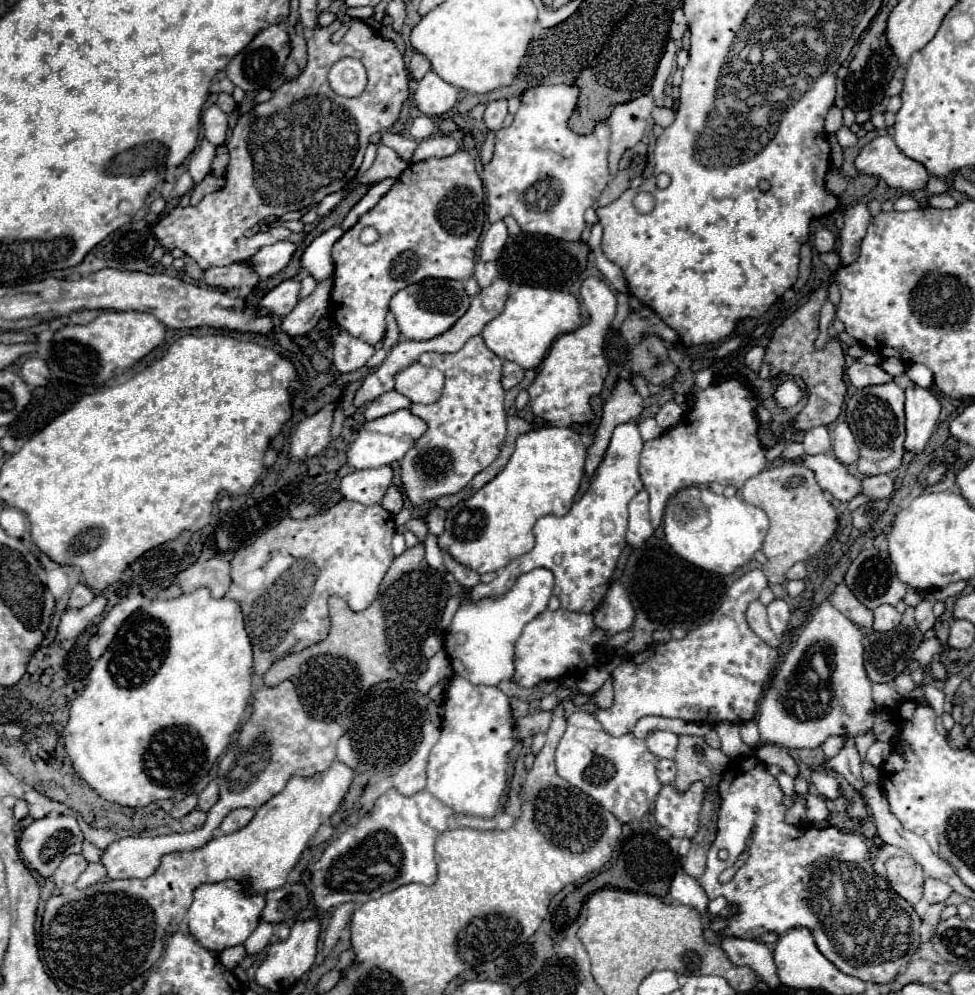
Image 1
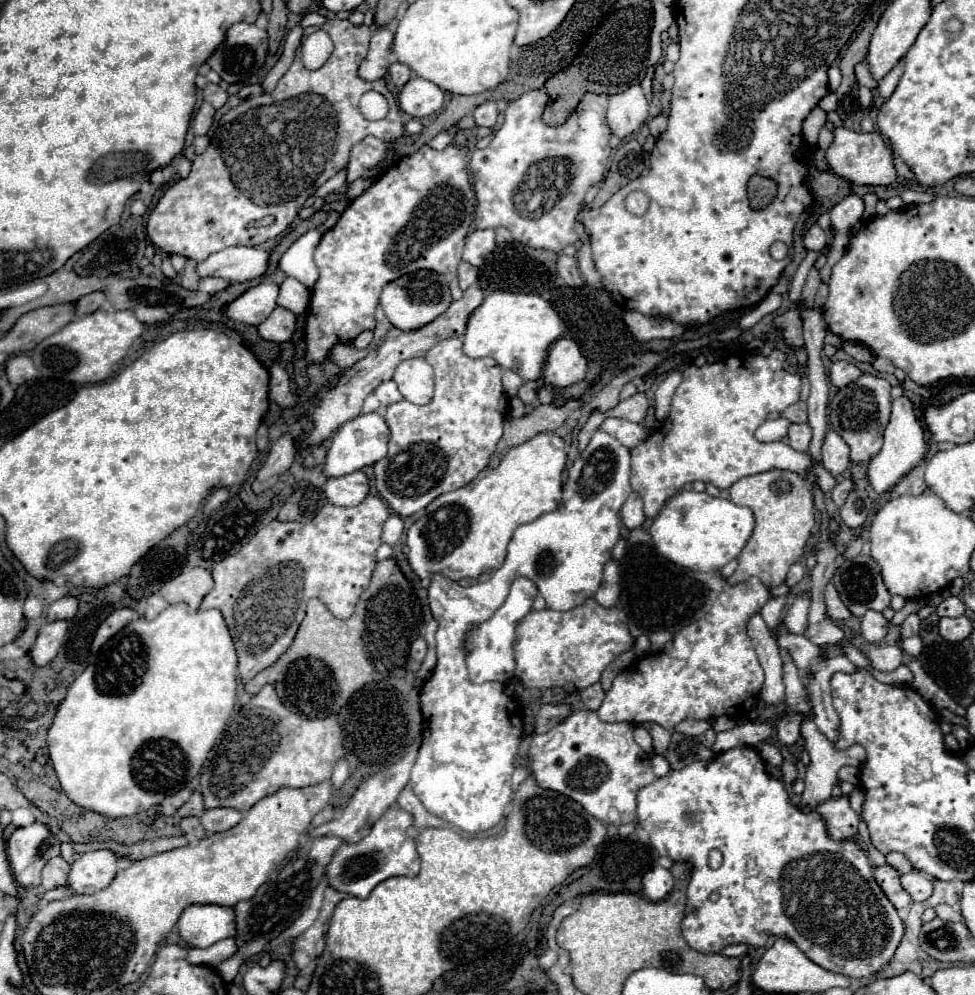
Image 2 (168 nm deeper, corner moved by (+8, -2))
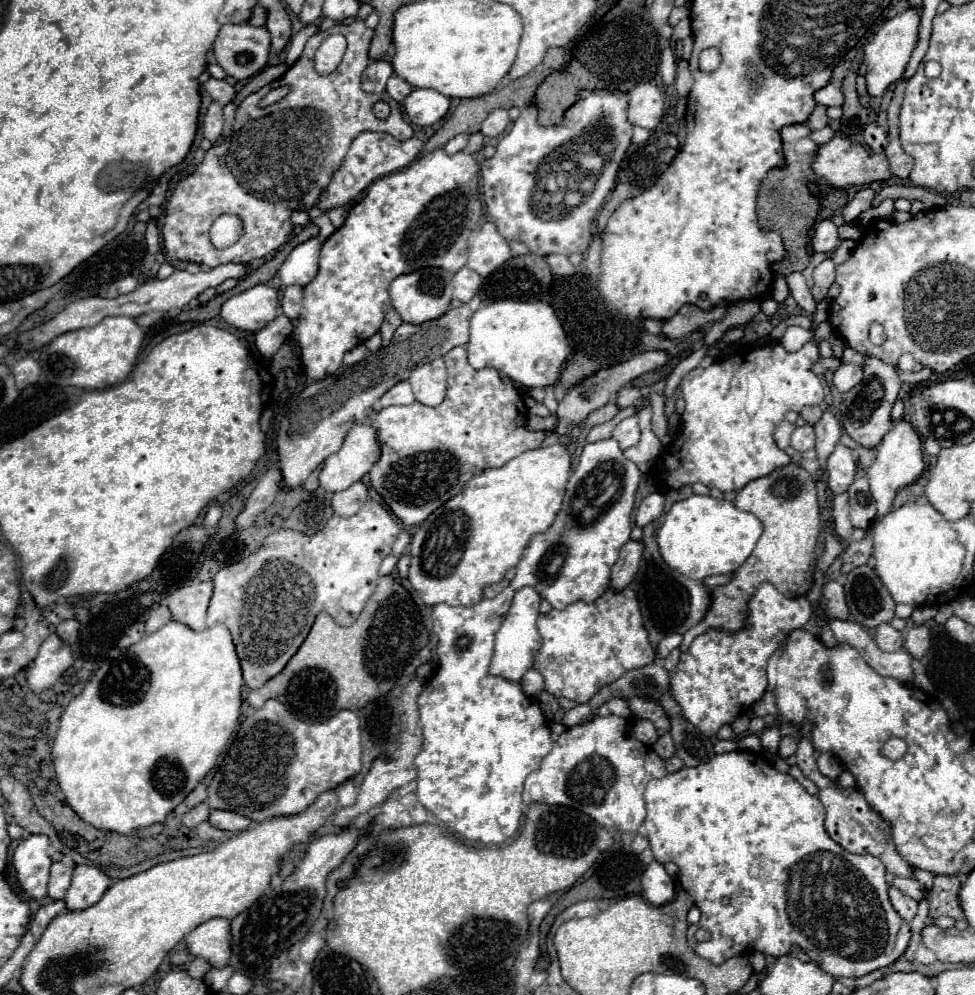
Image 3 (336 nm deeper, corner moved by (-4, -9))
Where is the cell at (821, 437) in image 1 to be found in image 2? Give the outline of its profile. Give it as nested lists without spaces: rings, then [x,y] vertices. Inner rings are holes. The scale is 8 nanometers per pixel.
[[[790,425],[788,431],[788,439],[790,439],[790,447],[796,451],[808,451],[808,443],[812,441],[812,429],[808,425]]]

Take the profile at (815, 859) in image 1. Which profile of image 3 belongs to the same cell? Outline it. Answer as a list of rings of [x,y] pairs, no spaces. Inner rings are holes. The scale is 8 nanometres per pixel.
[[[738,750],[738,752],[728,752],[728,754],[716,754],[710,762],[700,764],[700,766],[684,766],[682,770],[668,774],[664,778],[654,778],[648,782],[646,792],[644,792],[644,800],[646,800],[646,820],[644,826],[648,830],[648,840],[650,840],[650,848],[652,854],[658,862],[674,862],[678,866],[678,880],[682,884],[682,888],[692,896],[692,900],[696,902],[696,906],[702,912],[702,918],[698,924],[688,928],[688,944],[690,948],[710,960],[712,964],[722,964],[732,956],[744,954],[746,950],[758,950],[762,954],[780,958],[784,954],[790,954],[792,946],[800,946],[802,950],[806,950],[806,954],[810,956],[810,960],[814,964],[818,964],[824,972],[828,972],[834,978],[842,978],[842,976],[864,976],[872,970],[884,968],[894,964],[906,950],[908,942],[910,942],[910,928],[908,924],[898,916],[898,912],[892,908],[890,900],[888,900],[888,884],[886,884],[886,868],[880,862],[880,858],[870,856],[870,854],[852,854],[848,850],[844,850],[840,844],[836,844],[826,828],[824,828],[824,806],[820,802],[818,796],[812,796],[806,792],[806,788],[796,782],[790,774],[782,774],[778,772],[768,760],[764,760],[764,754],[756,754],[756,752],[748,752],[748,750]],[[696,928],[706,928],[712,936],[706,942],[696,942],[694,940],[694,932]]]

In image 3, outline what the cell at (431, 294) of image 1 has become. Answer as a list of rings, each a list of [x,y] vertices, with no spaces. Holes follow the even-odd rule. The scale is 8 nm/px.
[[[422,268],[410,274],[402,274],[394,278],[394,282],[390,284],[390,298],[392,298],[394,310],[400,314],[404,322],[422,324],[426,320],[440,318],[450,308],[452,274],[444,268]]]

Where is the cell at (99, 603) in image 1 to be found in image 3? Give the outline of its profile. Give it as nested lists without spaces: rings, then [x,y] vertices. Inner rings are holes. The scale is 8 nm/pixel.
[[[50,634],[40,650],[36,660],[26,668],[26,682],[34,692],[44,692],[62,676],[64,670],[72,666],[72,652],[70,646],[62,644],[62,640],[56,634]]]

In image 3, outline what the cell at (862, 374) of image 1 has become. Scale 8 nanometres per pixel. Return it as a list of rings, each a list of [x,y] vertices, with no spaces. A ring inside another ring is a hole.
[[[842,364],[836,372],[834,372],[834,388],[838,392],[848,392],[850,388],[854,388],[858,382],[862,380],[862,366],[856,364]]]

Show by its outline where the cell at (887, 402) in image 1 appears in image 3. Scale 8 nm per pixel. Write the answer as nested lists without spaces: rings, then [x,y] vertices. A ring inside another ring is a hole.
[[[868,356],[862,364],[864,368],[864,378],[862,378],[862,392],[860,396],[854,396],[852,400],[842,400],[842,420],[844,420],[844,428],[846,432],[862,446],[866,448],[874,448],[878,446],[878,442],[882,440],[882,436],[890,430],[892,426],[892,420],[890,420],[890,410],[892,410],[892,404],[896,402],[898,398],[898,392],[900,392],[900,380],[898,380],[898,372],[894,366],[882,362],[880,358],[872,358]]]

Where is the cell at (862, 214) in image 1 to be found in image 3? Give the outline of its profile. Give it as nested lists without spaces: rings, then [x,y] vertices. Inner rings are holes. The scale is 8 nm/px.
[[[864,188],[864,190],[860,190],[860,192],[856,192],[856,196],[846,204],[846,208],[844,208],[844,218],[848,220],[848,222],[852,222],[852,220],[856,220],[864,210],[868,210],[870,206],[872,206],[872,198],[874,198],[874,190],[872,188]]]

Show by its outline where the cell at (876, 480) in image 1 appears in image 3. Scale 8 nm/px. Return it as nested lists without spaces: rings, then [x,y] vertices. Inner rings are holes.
[[[838,494],[834,496],[834,508],[832,508],[832,518],[834,518],[834,530],[842,540],[850,540],[854,528],[846,528],[846,514],[848,514],[848,494]]]

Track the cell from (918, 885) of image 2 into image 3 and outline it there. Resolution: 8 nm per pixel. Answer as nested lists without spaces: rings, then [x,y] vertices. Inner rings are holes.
[[[892,878],[892,886],[896,886],[902,894],[914,900],[922,900],[926,896],[926,888],[914,878]]]

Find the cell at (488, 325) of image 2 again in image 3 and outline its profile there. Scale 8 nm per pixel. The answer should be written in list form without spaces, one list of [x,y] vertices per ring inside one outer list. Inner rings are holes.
[[[500,300],[482,306],[470,318],[470,340],[466,344],[466,350],[468,362],[476,370],[494,368],[526,388],[544,388],[548,394],[544,404],[550,414],[556,416],[558,400],[554,396],[554,382],[558,380],[570,354],[570,344],[552,306],[544,302],[514,300]]]

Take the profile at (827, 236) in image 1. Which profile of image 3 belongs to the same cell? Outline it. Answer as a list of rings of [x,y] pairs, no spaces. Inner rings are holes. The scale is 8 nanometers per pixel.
[[[822,220],[812,236],[812,250],[814,252],[832,252],[840,244],[838,226],[832,220]]]

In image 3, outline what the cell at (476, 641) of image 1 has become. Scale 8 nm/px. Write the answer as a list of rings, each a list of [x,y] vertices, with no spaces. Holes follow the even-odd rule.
[[[526,586],[514,594],[508,614],[504,616],[504,620],[496,632],[496,638],[494,638],[494,658],[492,658],[492,666],[490,666],[492,676],[504,676],[506,680],[520,682],[524,672],[528,668],[532,668],[534,656],[540,648],[540,634],[536,630],[536,618],[540,614],[538,606],[540,606],[540,594],[534,588]]]

